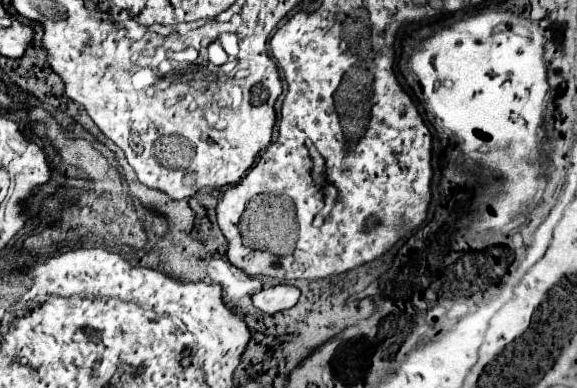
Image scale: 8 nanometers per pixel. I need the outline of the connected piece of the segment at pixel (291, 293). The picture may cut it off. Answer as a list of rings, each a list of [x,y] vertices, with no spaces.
[[[286,284],[272,286],[272,288],[252,294],[254,306],[266,314],[276,314],[282,310],[288,310],[298,302],[298,298],[300,298],[300,290],[294,286],[286,286]]]

